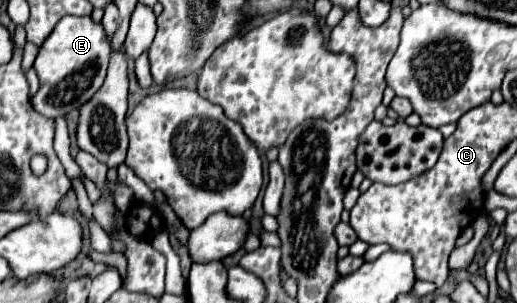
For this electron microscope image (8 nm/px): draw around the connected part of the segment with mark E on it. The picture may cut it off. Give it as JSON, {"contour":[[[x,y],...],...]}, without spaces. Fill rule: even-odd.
{"contour":[[[64,16],[56,24],[52,34],[46,38],[46,42],[40,46],[40,52],[38,52],[36,62],[34,62],[34,68],[36,68],[38,78],[40,78],[40,88],[32,96],[34,110],[38,114],[54,120],[54,118],[64,118],[72,110],[84,106],[96,94],[96,90],[100,90],[100,86],[104,84],[106,68],[108,68],[108,56],[110,56],[110,40],[108,40],[102,24],[92,22],[90,16]]]}

